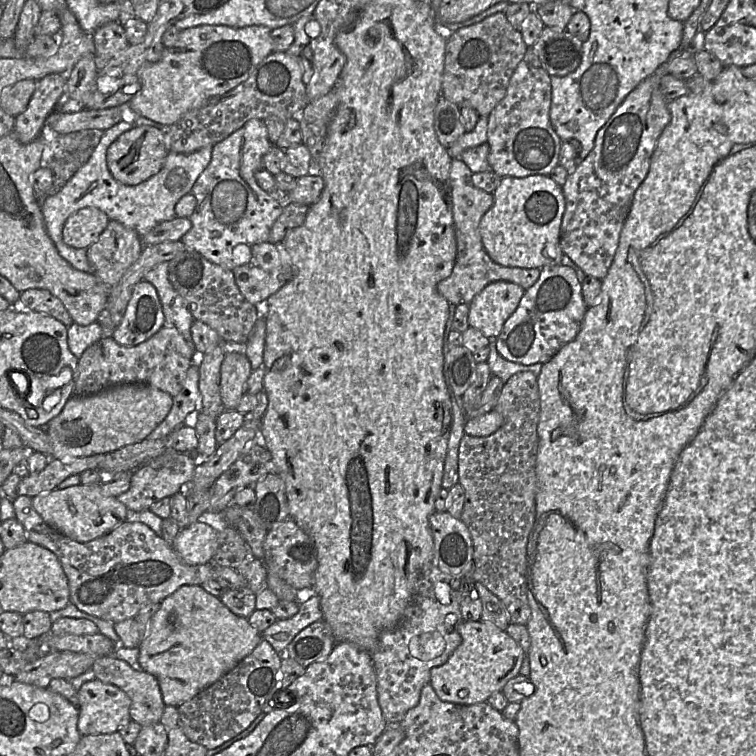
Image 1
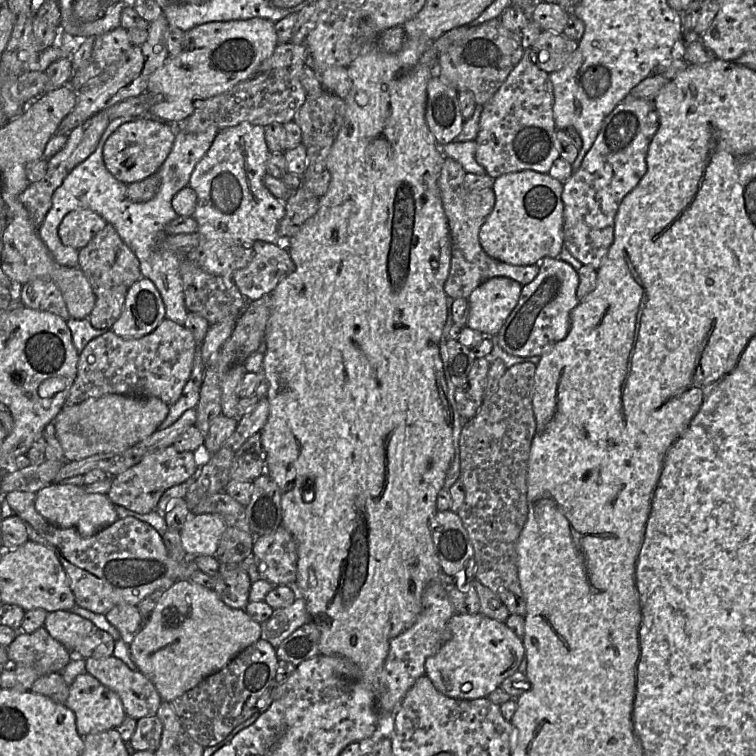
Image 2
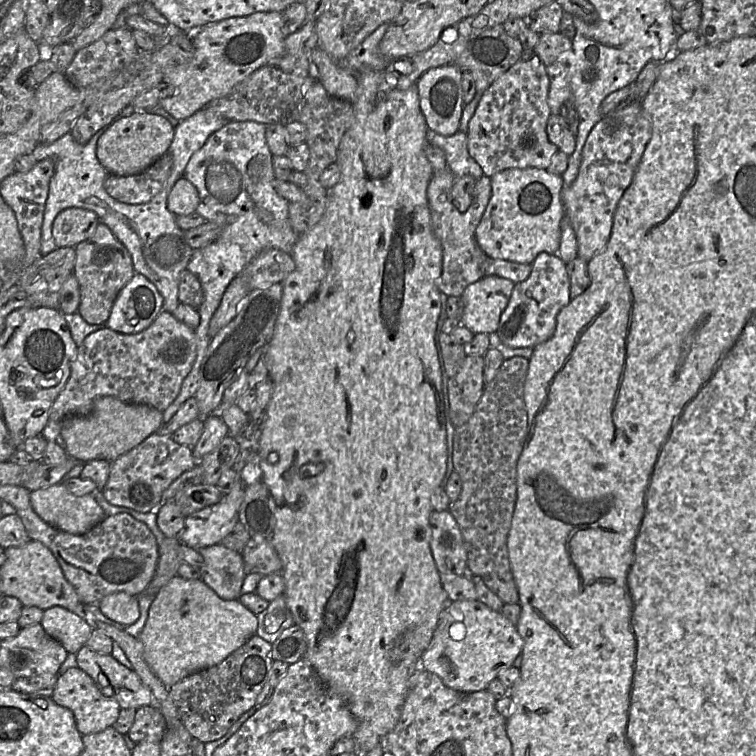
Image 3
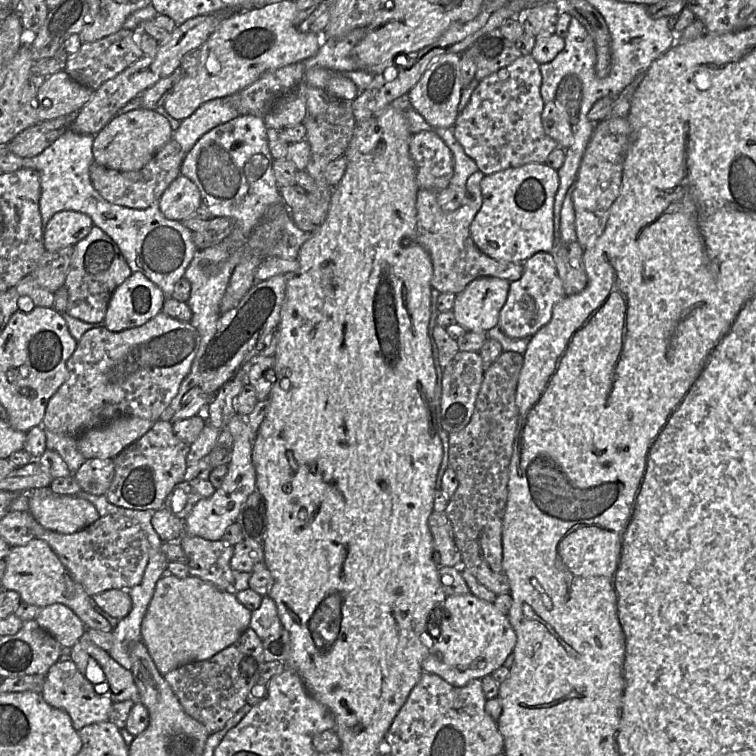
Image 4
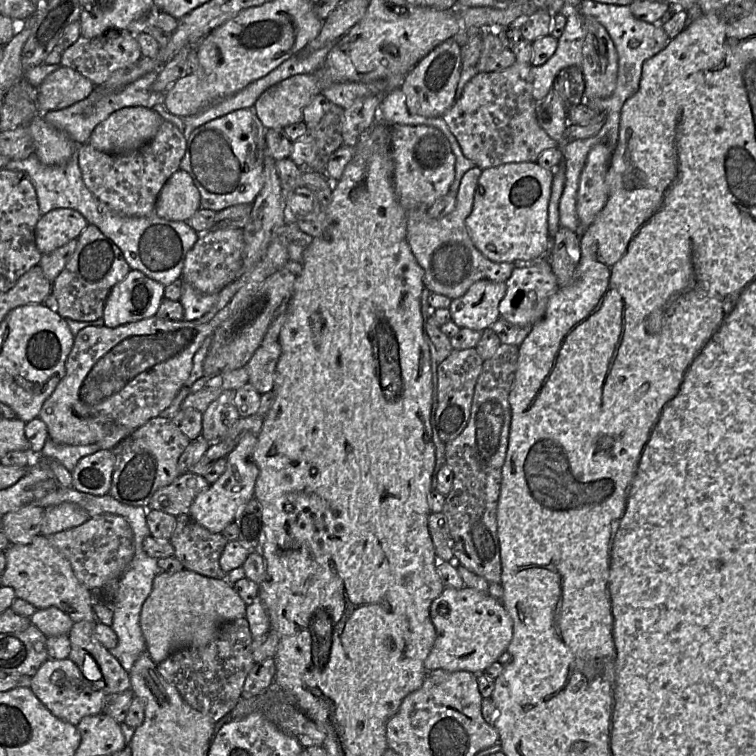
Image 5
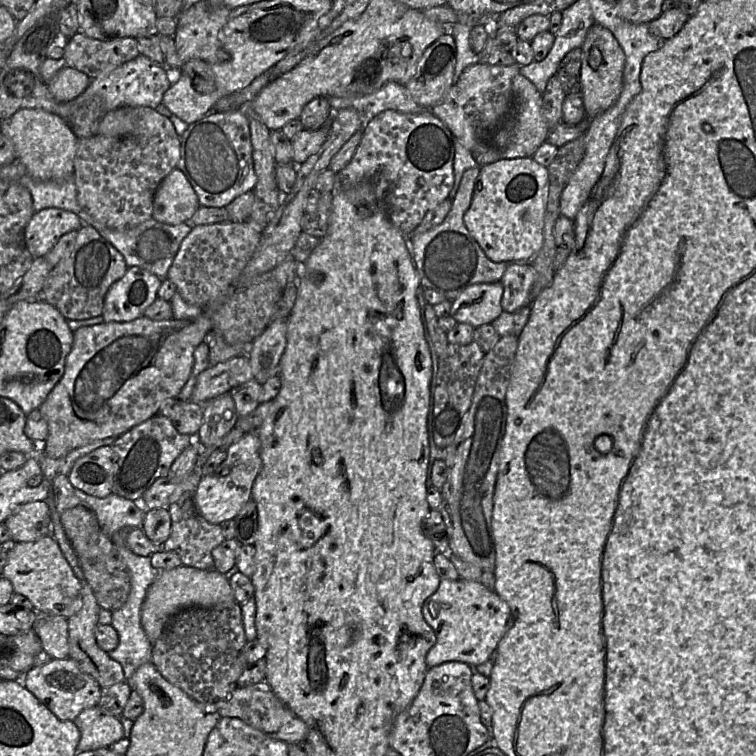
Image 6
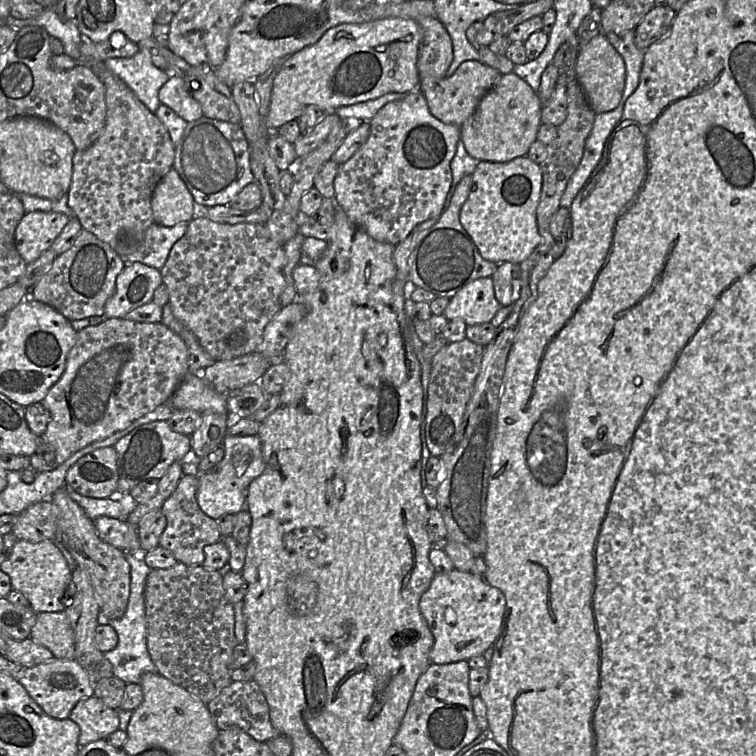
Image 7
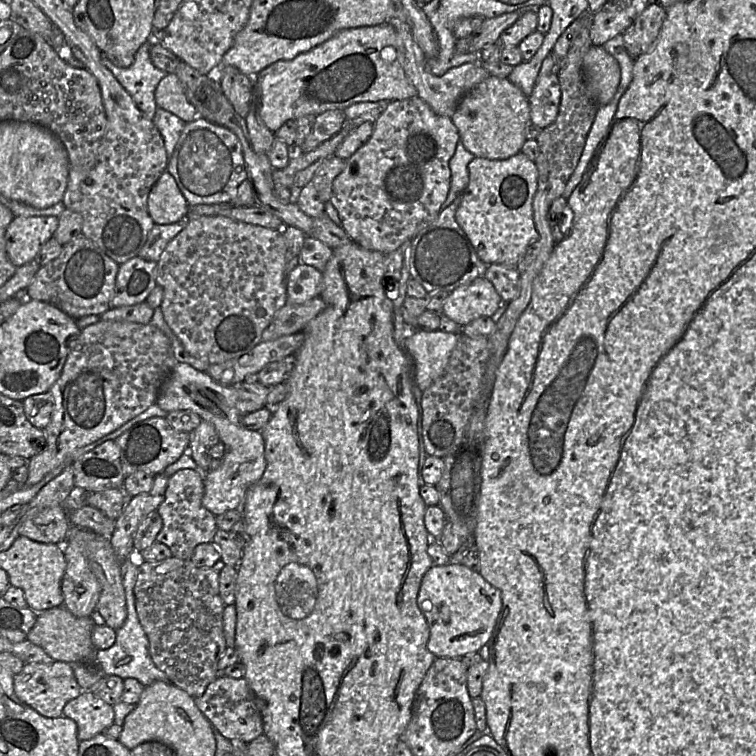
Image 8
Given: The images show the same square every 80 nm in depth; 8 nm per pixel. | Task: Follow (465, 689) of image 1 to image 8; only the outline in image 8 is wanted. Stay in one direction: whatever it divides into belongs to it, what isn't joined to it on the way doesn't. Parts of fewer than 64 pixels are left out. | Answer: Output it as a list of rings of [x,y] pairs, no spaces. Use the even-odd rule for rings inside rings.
[[[457,562],[432,565],[421,580],[416,601],[429,628],[427,648],[435,657],[460,658],[488,646],[502,609],[499,589],[486,581],[478,571]]]

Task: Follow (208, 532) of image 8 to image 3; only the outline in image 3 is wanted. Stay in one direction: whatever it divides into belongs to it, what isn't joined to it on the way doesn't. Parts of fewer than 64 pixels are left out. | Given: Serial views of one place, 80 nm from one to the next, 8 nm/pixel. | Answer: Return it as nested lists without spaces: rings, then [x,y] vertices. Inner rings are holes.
[[[222,543],[197,550],[203,557],[199,567],[201,580],[224,600],[238,599],[245,578],[245,565],[241,554]]]

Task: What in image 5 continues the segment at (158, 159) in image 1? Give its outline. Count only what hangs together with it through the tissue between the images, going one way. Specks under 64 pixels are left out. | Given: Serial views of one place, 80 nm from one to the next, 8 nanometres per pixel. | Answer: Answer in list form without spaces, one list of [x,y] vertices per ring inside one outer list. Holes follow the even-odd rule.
[[[122,108],[94,129],[89,143],[96,150],[109,154],[130,153],[148,143],[163,121],[153,108]]]

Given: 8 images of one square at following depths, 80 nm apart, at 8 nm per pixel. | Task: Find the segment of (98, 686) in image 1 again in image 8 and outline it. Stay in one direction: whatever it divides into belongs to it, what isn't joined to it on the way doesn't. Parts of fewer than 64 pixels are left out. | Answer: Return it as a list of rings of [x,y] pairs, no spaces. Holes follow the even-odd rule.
[[[57,660],[53,663],[25,663],[22,671],[13,676],[13,682],[16,696],[47,718],[63,716],[64,706],[84,691],[75,678],[72,665]]]

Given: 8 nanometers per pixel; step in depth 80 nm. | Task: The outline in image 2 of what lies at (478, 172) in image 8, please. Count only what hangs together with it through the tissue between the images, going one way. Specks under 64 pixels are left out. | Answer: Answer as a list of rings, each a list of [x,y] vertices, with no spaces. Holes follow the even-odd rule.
[[[523,170],[503,174],[492,186],[495,203],[479,230],[479,243],[491,258],[516,266],[538,264],[543,258],[558,258],[563,248],[563,183],[548,173]]]

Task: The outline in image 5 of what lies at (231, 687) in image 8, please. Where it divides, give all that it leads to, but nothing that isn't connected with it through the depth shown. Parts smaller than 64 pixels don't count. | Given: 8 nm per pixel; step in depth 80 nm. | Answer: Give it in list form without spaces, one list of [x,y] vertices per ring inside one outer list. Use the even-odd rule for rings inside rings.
[[[273,683],[265,692],[249,698],[241,697],[229,715],[232,719],[241,719],[253,712],[263,713],[281,731],[295,737],[303,747],[323,745],[324,733]]]

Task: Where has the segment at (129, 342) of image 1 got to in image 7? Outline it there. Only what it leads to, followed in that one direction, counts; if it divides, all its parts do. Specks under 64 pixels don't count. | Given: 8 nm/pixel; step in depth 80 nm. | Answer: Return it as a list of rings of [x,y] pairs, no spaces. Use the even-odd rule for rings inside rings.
[[[140,262],[127,263],[116,278],[115,291],[104,308],[105,318],[124,318],[125,315],[152,301],[154,291],[162,283],[160,271]]]

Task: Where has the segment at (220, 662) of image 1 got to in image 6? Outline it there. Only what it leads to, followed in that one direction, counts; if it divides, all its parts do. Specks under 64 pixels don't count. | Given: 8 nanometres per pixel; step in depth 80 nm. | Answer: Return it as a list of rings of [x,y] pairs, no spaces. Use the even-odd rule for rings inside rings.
[[[181,565],[160,571],[148,589],[141,608],[141,625],[153,644],[178,612],[189,608],[213,608],[232,604],[235,600],[229,579],[215,569],[202,570]]]

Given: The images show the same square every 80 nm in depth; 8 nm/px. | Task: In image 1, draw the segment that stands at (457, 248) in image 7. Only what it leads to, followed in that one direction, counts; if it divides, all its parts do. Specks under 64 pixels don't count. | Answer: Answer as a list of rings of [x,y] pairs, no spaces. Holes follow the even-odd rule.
[[[452,159],[449,182],[452,196],[453,223],[456,239],[456,259],[451,274],[440,281],[437,290],[448,303],[469,304],[486,285],[495,281],[507,281],[520,285],[524,290],[530,288],[539,278],[539,268],[505,267],[495,263],[486,253],[479,224],[483,215],[494,203],[493,194],[476,188],[471,183],[471,170],[460,159]]]

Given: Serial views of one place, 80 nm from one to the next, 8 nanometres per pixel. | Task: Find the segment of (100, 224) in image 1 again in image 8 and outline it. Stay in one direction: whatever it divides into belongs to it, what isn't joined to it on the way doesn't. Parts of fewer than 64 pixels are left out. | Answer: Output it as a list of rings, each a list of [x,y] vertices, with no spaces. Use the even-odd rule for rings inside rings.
[[[56,216],[14,217],[5,232],[6,251],[10,261],[22,266],[32,261],[58,227]]]

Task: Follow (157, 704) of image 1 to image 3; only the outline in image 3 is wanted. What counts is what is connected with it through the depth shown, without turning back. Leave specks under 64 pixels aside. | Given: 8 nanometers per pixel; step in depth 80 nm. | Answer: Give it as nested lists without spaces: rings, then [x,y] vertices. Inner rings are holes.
[[[84,645],[76,653],[78,668],[89,675],[101,688],[111,686],[122,709],[154,706],[154,699],[139,676],[119,663],[111,654],[99,654]]]

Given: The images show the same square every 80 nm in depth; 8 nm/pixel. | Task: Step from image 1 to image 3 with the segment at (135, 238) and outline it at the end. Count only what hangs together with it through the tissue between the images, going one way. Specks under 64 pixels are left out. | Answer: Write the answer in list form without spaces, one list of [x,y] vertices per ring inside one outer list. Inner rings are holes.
[[[102,223],[91,238],[79,243],[74,250],[76,256],[72,274],[77,278],[80,290],[77,313],[89,324],[105,325],[119,292],[135,274],[131,255]]]

